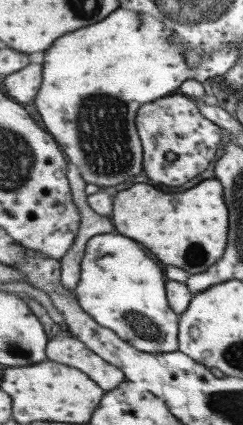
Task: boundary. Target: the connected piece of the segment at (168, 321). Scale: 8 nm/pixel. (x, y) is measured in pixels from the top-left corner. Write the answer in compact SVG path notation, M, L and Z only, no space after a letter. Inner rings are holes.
M119 232L95 235L88 240L83 257L82 274L75 295L81 306L104 327L115 331L120 339L146 353L168 353L179 350L180 314L170 307L165 271L158 265L155 257L147 254L148 250L135 239Z

